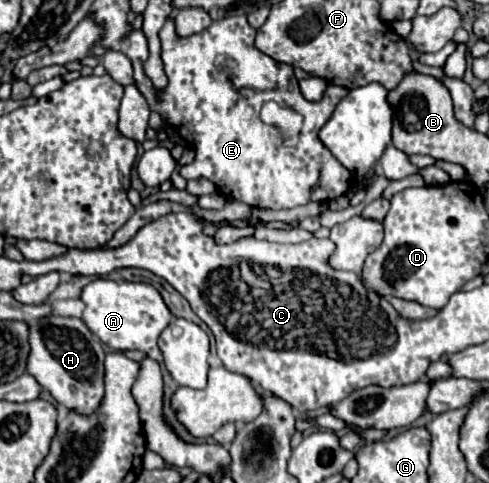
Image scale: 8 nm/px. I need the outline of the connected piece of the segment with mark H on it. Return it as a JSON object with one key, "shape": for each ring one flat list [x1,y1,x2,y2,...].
{"shape":[[44,316,28,324,30,354,26,372,32,374,60,404,74,412,94,412,104,392,104,350,80,318]]}

